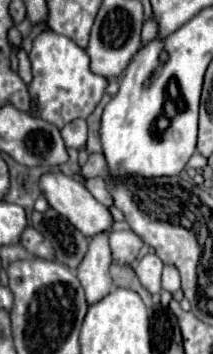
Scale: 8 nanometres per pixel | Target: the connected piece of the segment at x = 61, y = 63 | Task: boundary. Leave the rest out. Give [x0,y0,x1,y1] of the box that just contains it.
[29,30,107,128]

